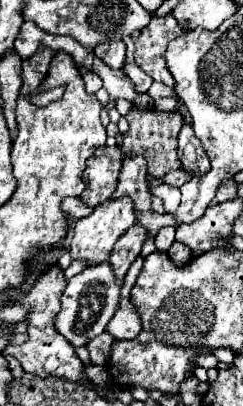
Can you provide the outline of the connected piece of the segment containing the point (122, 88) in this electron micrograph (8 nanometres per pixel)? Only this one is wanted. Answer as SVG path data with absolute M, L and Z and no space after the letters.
M96 58L94 60L94 72L102 78L104 88L110 92L110 98L114 98L114 100L126 98L126 100L134 102L140 96L140 92L136 92L134 82L122 70L112 70L102 60Z

